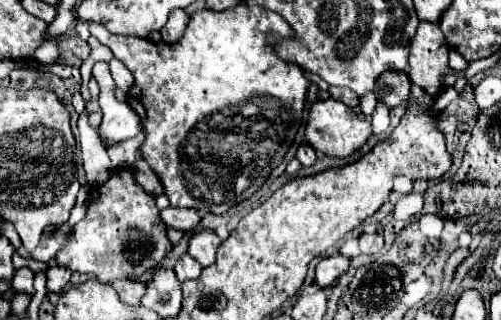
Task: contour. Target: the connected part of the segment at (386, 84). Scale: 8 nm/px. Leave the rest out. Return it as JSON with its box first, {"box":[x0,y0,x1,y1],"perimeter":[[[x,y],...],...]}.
{"box":[375,72,411,108],"perimeter":[[[385,72],[375,86],[375,96],[379,102],[387,104],[389,108],[405,104],[411,96],[409,76],[403,72]]]}

